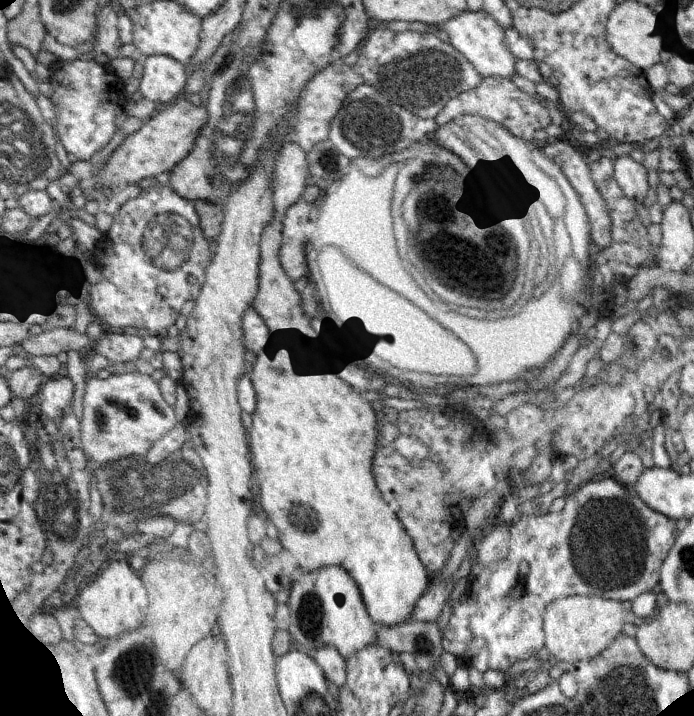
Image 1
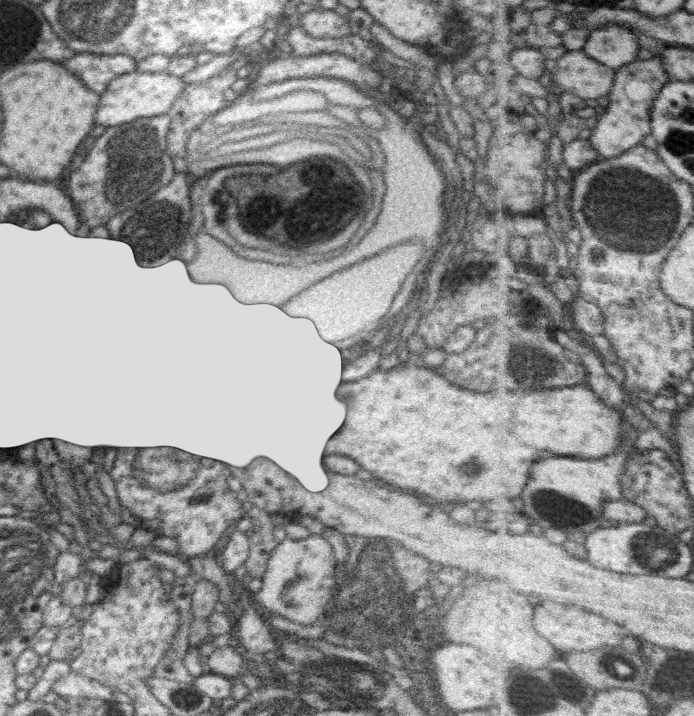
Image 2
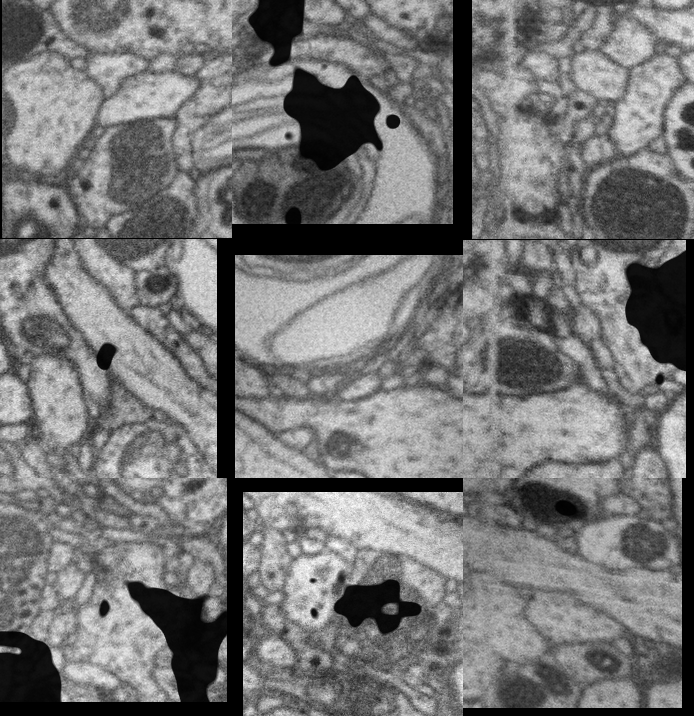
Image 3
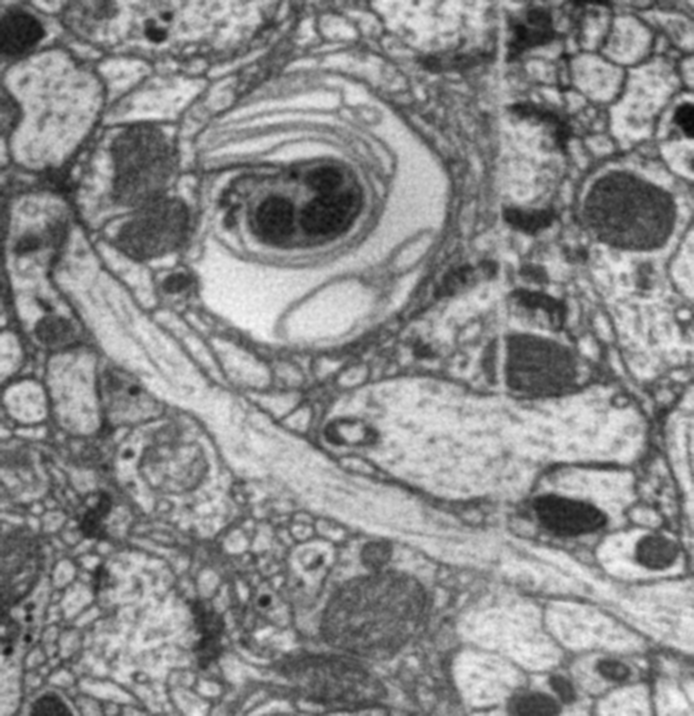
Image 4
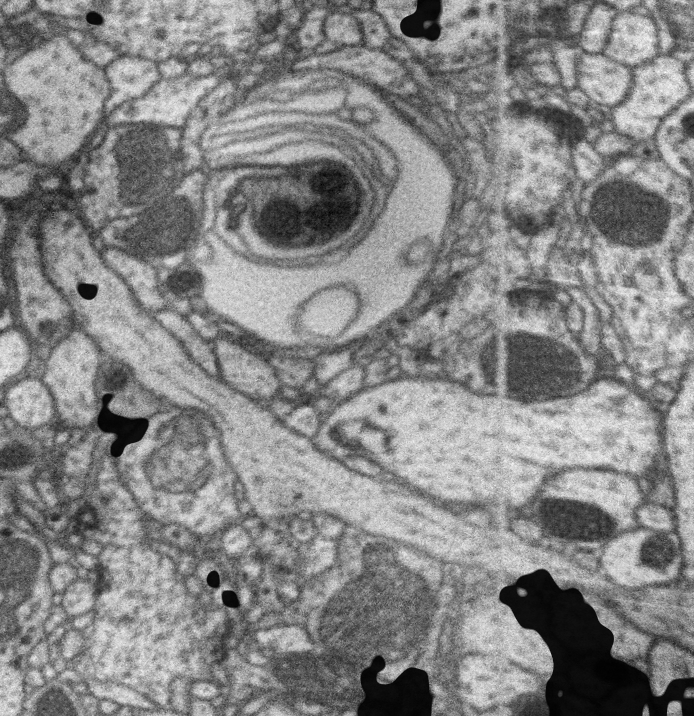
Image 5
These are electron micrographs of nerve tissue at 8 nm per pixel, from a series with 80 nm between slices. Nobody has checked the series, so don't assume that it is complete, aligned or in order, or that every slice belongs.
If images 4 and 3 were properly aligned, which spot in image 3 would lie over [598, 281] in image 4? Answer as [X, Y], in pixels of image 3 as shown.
[589, 282]

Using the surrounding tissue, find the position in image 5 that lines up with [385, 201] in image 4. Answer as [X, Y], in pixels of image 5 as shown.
[385, 201]

